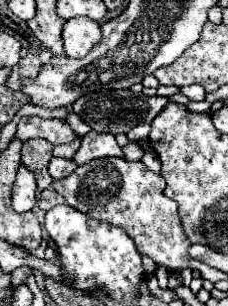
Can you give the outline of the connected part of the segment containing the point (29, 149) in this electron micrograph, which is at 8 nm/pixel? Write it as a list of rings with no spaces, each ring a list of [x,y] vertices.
[[[30,139],[22,143],[22,165],[34,173],[40,191],[52,183],[46,171],[50,159],[52,159],[52,145],[46,139]]]

